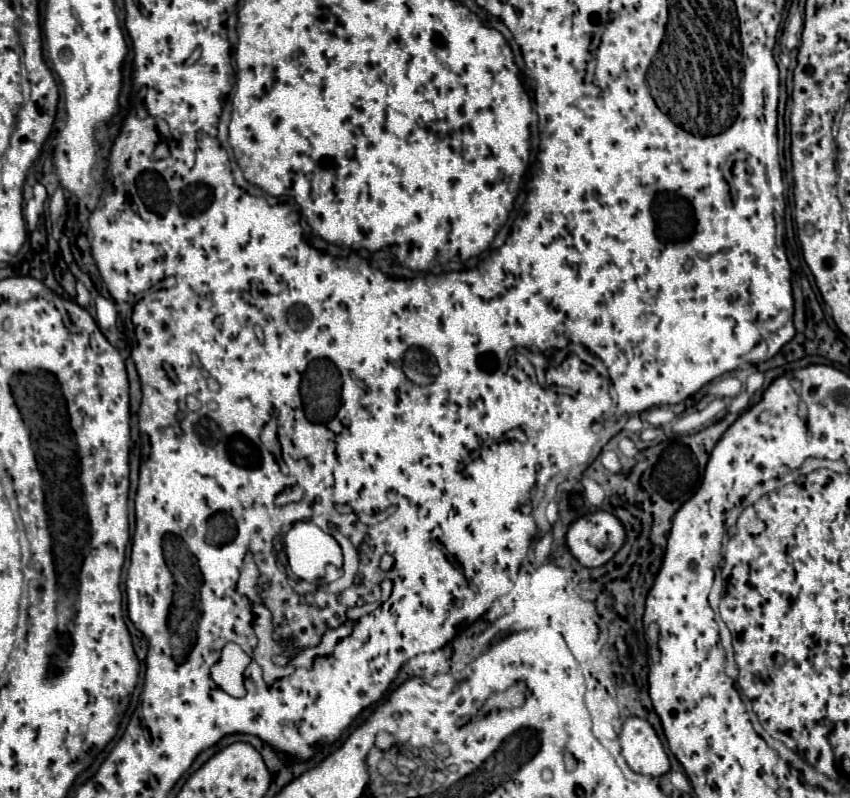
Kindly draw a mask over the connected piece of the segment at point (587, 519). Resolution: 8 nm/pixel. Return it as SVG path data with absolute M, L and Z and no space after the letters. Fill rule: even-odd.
M598 510L578 518L570 526L566 542L582 566L598 568L624 546L626 530L614 514Z

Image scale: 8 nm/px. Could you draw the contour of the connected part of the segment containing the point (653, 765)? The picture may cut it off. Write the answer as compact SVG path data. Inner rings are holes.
M632 716L620 732L620 746L628 766L634 772L664 776L670 772L670 760L654 726L646 718Z

